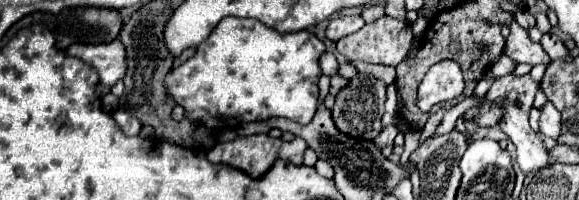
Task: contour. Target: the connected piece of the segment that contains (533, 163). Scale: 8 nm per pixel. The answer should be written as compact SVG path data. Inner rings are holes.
M505 102L503 116L499 120L499 128L507 134L507 138L517 148L517 164L525 174L531 170L537 170L541 166L549 166L551 154L545 150L545 144L541 142L539 134L535 134L529 126L527 114L513 102Z

